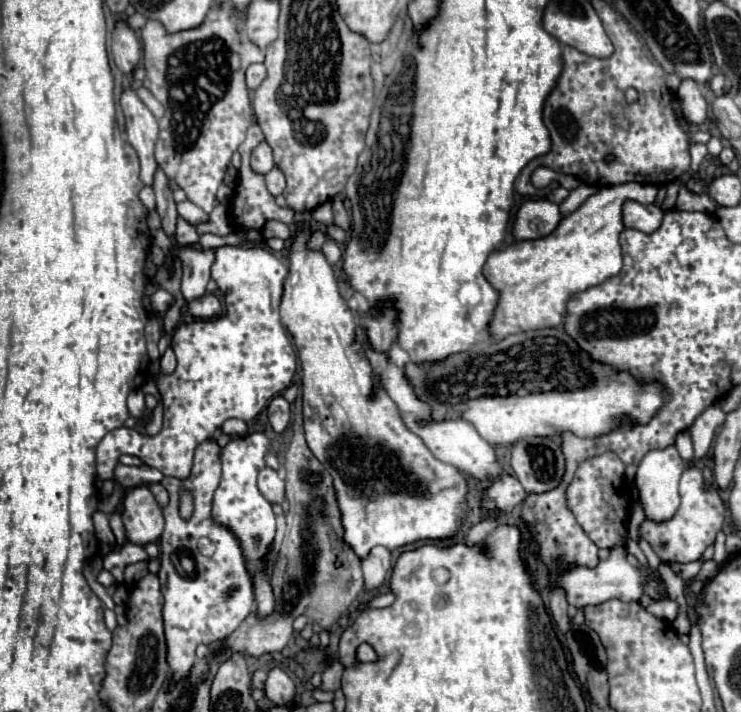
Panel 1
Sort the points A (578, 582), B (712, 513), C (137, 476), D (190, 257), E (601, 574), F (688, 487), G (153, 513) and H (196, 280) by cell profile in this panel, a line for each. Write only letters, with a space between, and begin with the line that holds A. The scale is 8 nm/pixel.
A E
B F
C
D H
G

